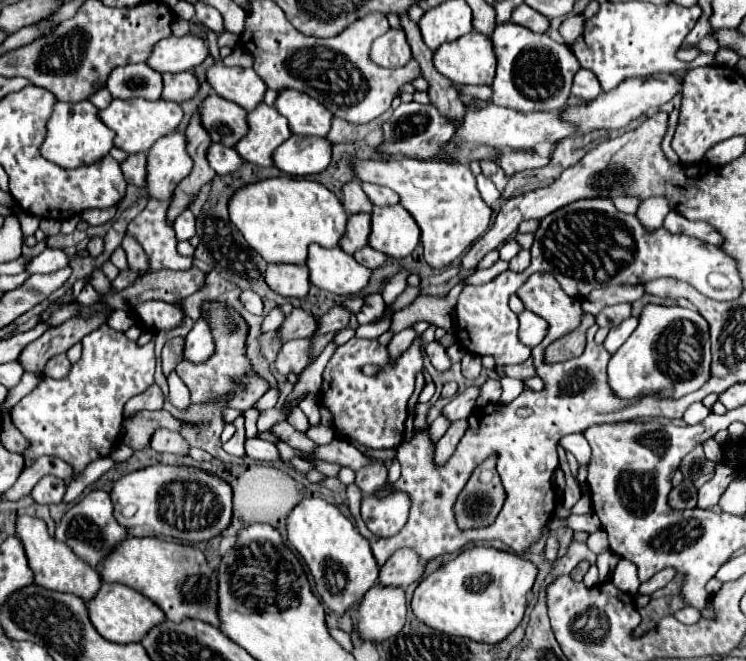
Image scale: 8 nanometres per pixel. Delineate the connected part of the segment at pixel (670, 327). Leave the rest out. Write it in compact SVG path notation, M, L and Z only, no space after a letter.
M647 303L637 329L611 357L607 375L611 389L623 399L649 393L683 397L697 391L707 381L709 363L709 325L697 311L679 305Z

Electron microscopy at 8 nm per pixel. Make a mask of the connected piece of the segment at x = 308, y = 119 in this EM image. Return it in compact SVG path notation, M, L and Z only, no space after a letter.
M285 89L279 93L275 101L275 109L287 117L289 129L295 135L315 135L315 137L325 137L331 129L331 119L333 115L313 97Z

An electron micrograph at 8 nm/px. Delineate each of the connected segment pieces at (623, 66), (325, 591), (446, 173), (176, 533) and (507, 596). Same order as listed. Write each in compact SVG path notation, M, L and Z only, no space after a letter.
M607 1L601 5L599 13L593 19L585 21L585 31L581 33L581 37L565 45L577 57L583 69L589 69L597 75L601 89L611 91L625 79L653 77L657 73L673 73L712 65L715 54L702 54L691 63L683 63L675 55L699 15L701 9L697 5L683 7L675 1L669 1L665 5L651 5L643 1Z
M307 497L299 501L287 517L287 537L307 563L323 603L339 615L361 599L379 577L379 565L369 549L369 541L361 537L357 527L337 509L337 505L327 503L325 499Z
M403 157L397 161L355 161L353 169L361 181L383 185L399 193L401 205L413 215L421 229L421 243L425 249L423 257L435 269L447 267L451 261L455 261L489 227L493 211L483 201L475 175L467 165Z
M153 465L121 477L111 491L115 519L127 527L131 537L167 537L183 543L209 541L231 525L231 485L215 473L195 467Z
M475 545L469 549L463 549L455 559L445 561L435 573L421 579L413 599L411 609L419 621L429 625L431 629L437 629L441 633L469 637L481 643L499 643L503 641L523 619L525 605L527 605L527 593L531 591L537 577L537 567L509 551L501 551L495 547L483 547Z

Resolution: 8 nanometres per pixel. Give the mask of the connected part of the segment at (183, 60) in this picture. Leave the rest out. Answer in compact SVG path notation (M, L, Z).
M195 35L165 37L153 45L149 59L145 61L159 73L181 73L197 67L209 55L205 41Z

